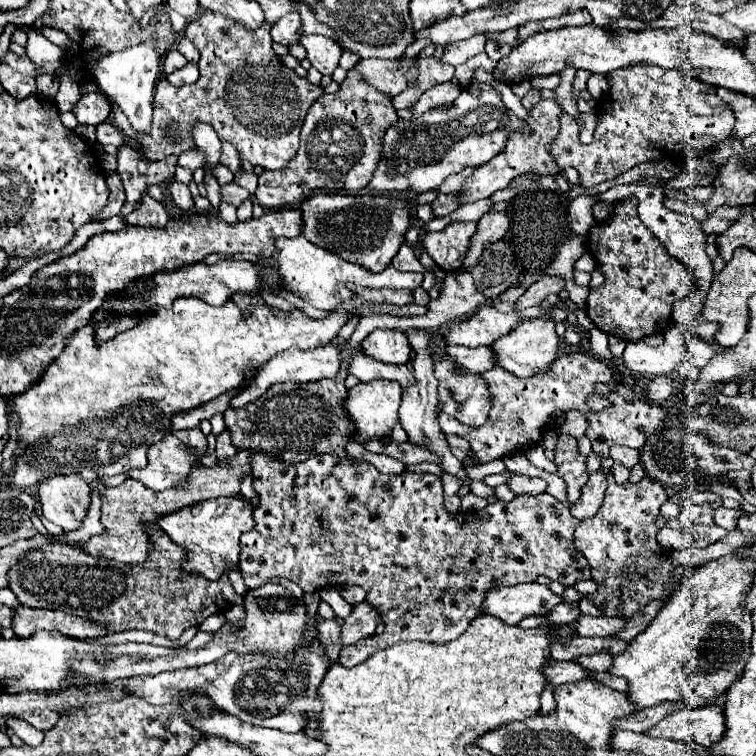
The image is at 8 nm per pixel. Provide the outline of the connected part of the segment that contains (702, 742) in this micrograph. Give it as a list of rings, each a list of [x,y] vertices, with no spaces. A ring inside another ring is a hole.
[[[701,706],[671,712],[663,722],[647,730],[649,736],[667,738],[675,742],[689,742],[697,746],[711,746],[723,736],[723,708]]]

